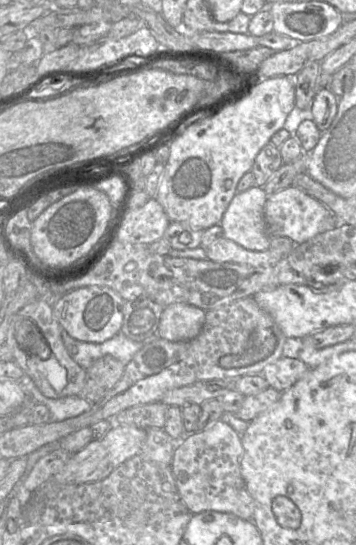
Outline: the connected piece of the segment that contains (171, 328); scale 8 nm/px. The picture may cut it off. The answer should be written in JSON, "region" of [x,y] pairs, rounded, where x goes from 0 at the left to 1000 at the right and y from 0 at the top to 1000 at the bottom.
{"region":[[[480,558],[458,567],[441,613],[475,626],[539,624],[565,609],[576,576],[579,571],[534,558]]]}

